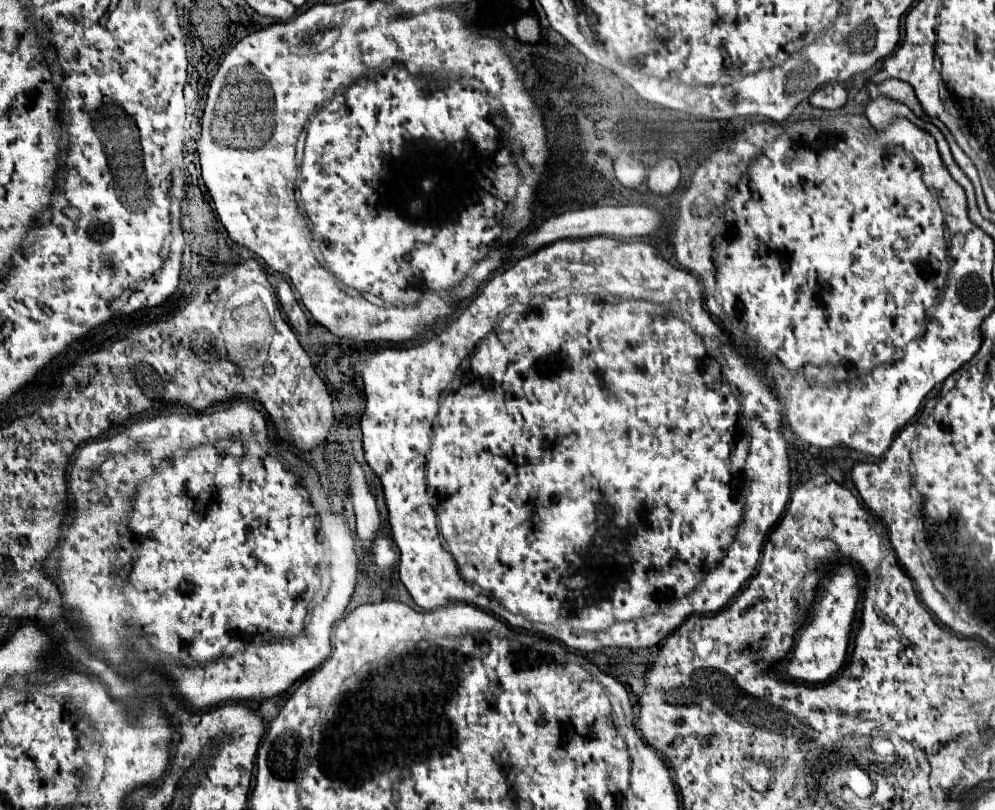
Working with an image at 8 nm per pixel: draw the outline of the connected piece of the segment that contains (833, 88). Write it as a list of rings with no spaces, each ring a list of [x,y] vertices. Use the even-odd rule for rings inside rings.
[[[839,83],[823,85],[809,97],[809,105],[819,109],[839,109],[845,105],[845,101],[847,101],[847,91]]]

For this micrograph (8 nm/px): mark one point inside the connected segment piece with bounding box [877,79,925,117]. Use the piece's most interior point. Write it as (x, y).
(899, 90)

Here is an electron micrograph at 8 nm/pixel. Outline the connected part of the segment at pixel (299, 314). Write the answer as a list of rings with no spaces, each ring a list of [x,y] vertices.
[[[295,303],[293,305],[293,309],[291,309],[291,313],[289,313],[289,325],[297,331],[297,333],[307,333],[307,327],[309,327],[309,323],[307,323],[307,319],[305,319],[305,313],[303,313],[303,309],[299,307],[299,303]]]

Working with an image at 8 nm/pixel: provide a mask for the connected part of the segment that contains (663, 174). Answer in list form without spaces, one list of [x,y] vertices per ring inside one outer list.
[[[667,157],[667,159],[661,159],[649,171],[647,187],[655,195],[671,195],[675,191],[675,187],[679,185],[679,179],[681,179],[681,171],[679,171],[677,161]]]

